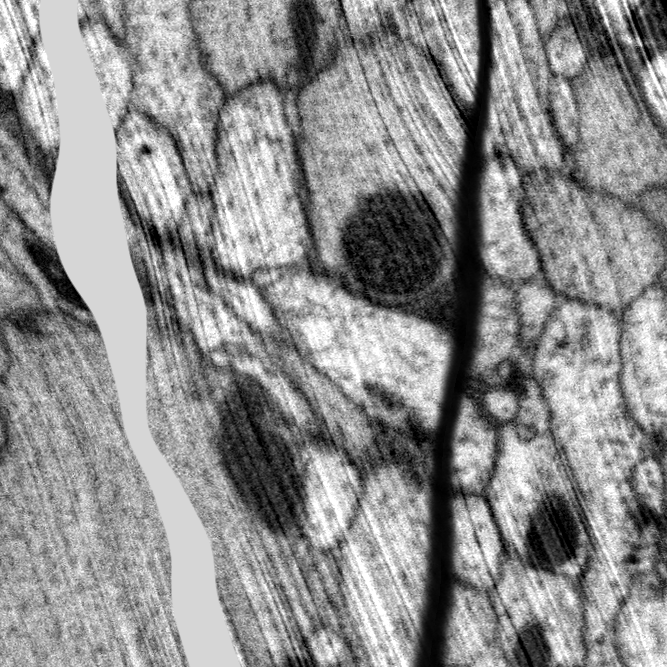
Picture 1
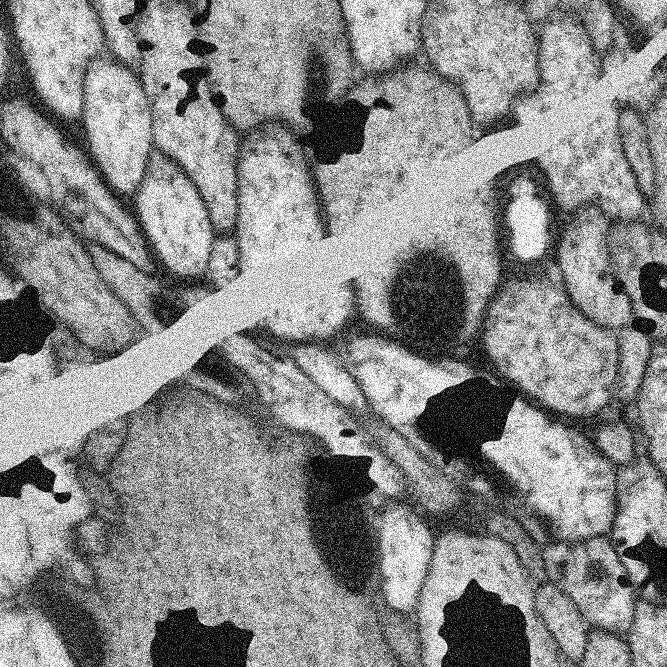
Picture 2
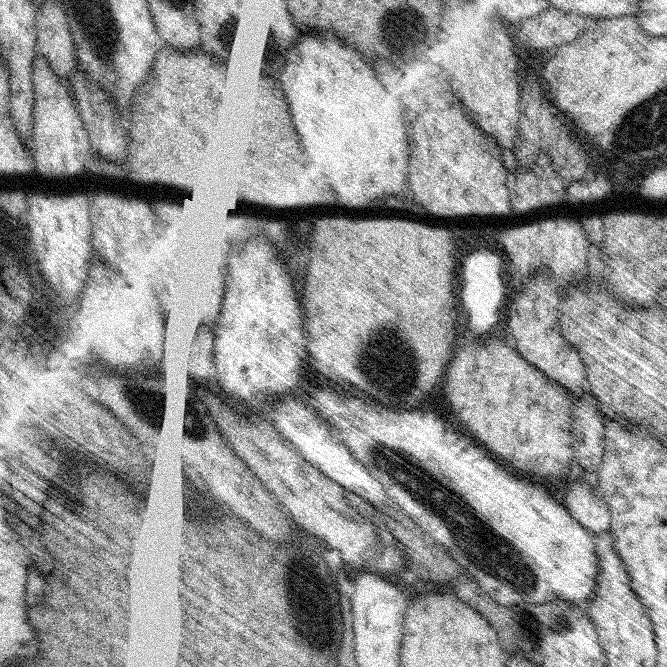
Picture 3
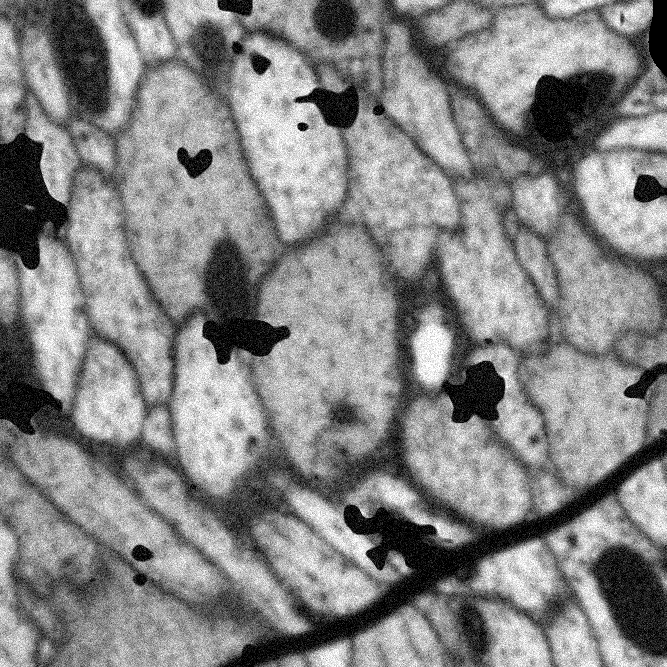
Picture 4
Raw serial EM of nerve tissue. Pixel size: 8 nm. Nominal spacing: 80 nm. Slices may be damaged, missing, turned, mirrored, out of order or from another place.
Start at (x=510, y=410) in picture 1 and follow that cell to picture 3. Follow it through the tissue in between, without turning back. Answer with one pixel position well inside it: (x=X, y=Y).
(x=586, y=506)

